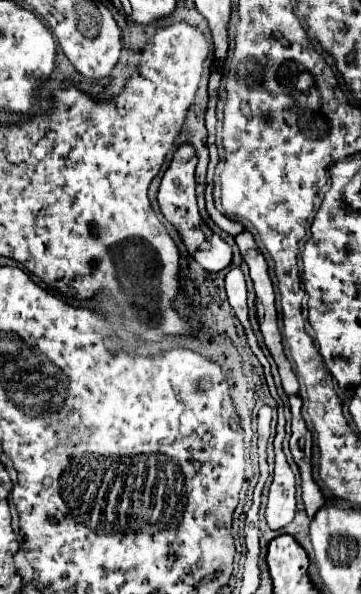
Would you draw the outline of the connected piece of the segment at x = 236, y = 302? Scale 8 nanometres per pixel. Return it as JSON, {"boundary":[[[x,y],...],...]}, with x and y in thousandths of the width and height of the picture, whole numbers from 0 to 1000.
{"boundary":[[[645,449],[645,453],[629,456],[629,463],[623,463],[623,490],[629,490],[629,500],[634,500],[640,517],[645,517],[651,527],[657,527],[657,537],[662,537],[668,547],[679,551],[679,561],[684,561],[684,574],[690,574],[695,591],[712,598],[712,604],[717,604],[723,614],[734,618],[734,631],[740,631],[745,652],[756,652],[756,635],[745,631],[745,608],[734,604],[723,584],[712,581],[706,561],[701,561],[695,544],[690,544],[690,534],[684,534],[684,487],[679,487],[673,456],[668,456],[662,449]]]}

